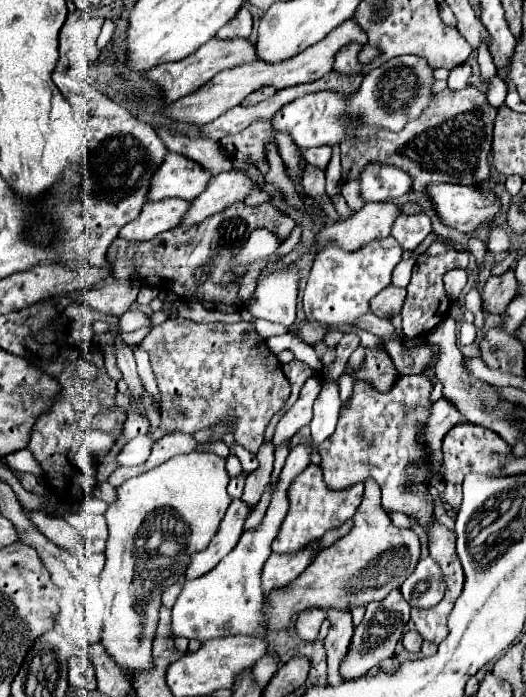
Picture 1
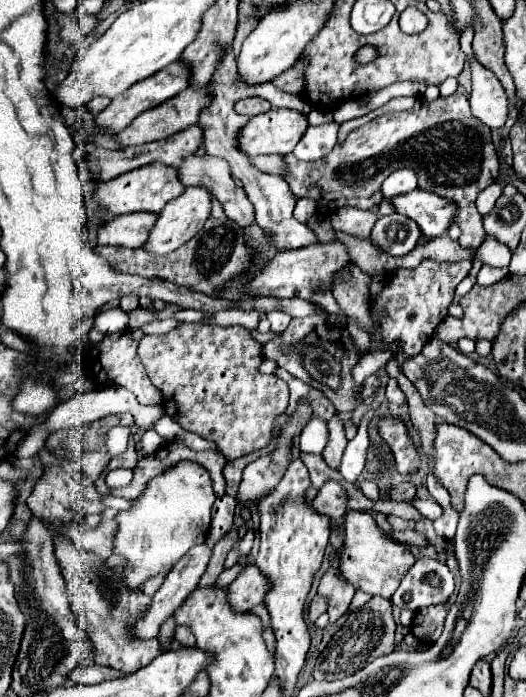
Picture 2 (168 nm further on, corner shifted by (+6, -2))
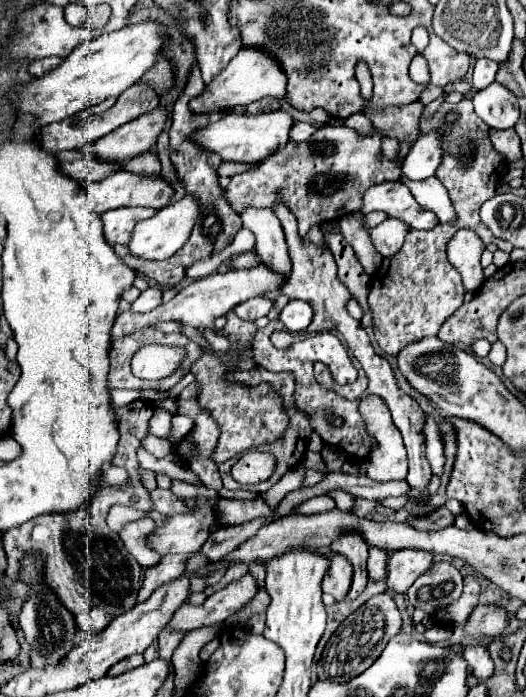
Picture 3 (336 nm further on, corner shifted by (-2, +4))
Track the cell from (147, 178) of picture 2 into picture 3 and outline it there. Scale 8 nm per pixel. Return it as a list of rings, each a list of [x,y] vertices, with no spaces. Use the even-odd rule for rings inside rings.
[[[118,170],[100,182],[82,182],[80,186],[96,202],[98,214],[122,206],[146,206],[160,210],[174,194],[166,180],[136,176],[126,170]]]

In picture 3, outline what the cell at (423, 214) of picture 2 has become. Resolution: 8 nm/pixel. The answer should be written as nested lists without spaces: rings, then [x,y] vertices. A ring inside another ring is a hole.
[[[400,180],[396,182],[382,182],[376,184],[374,188],[368,188],[362,196],[362,214],[382,210],[390,218],[398,218],[408,228],[418,228],[418,230],[430,230],[438,224],[438,218],[434,212],[424,210],[414,196],[410,194],[408,186]]]

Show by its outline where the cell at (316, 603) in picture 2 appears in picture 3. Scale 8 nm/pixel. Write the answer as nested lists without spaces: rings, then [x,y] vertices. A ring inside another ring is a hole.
[[[330,546],[318,548],[318,554],[324,554],[330,560],[330,568],[326,570],[326,576],[322,578],[322,592],[332,594],[336,600],[344,600],[346,592],[352,584],[352,568],[350,562],[342,556],[338,556]]]

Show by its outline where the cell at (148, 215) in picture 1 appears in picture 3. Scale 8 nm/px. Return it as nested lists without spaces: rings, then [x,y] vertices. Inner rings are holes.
[[[116,208],[106,214],[102,214],[102,226],[104,226],[104,238],[110,246],[126,244],[130,240],[130,234],[136,226],[136,222],[146,220],[154,216],[154,208]]]

